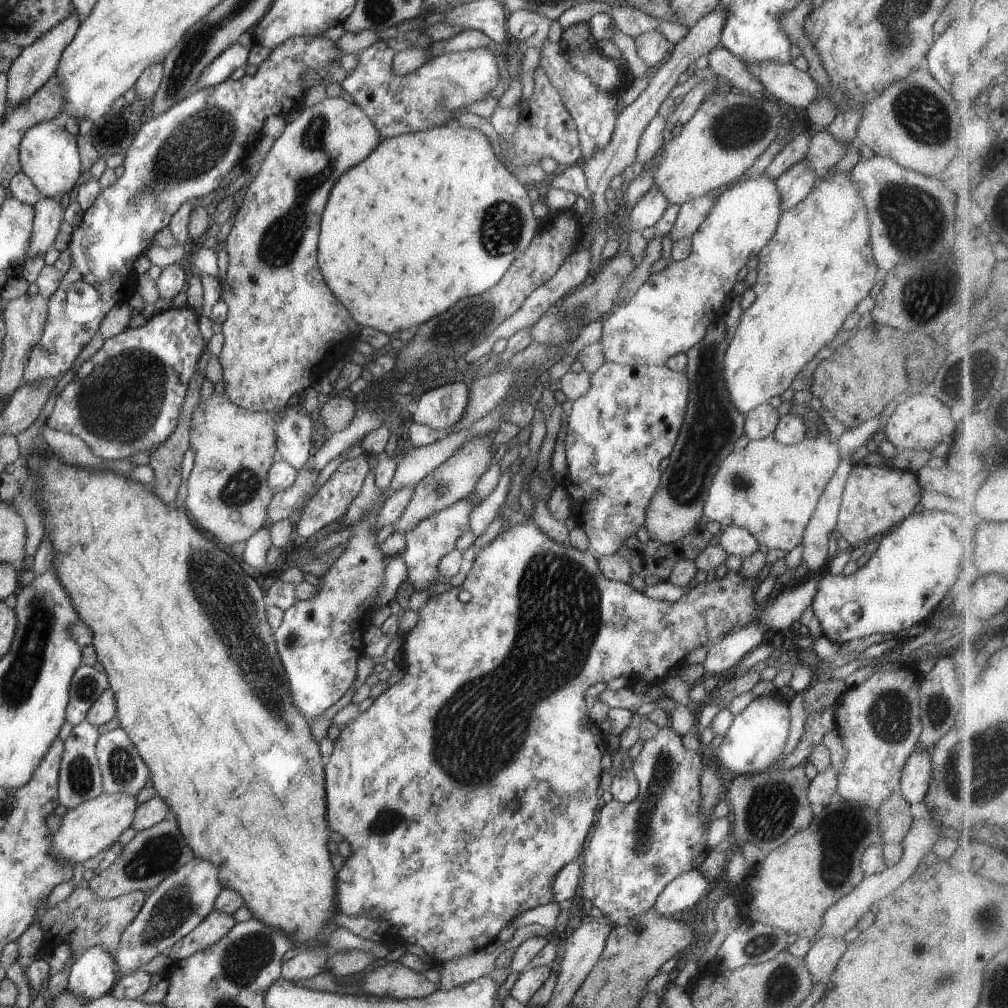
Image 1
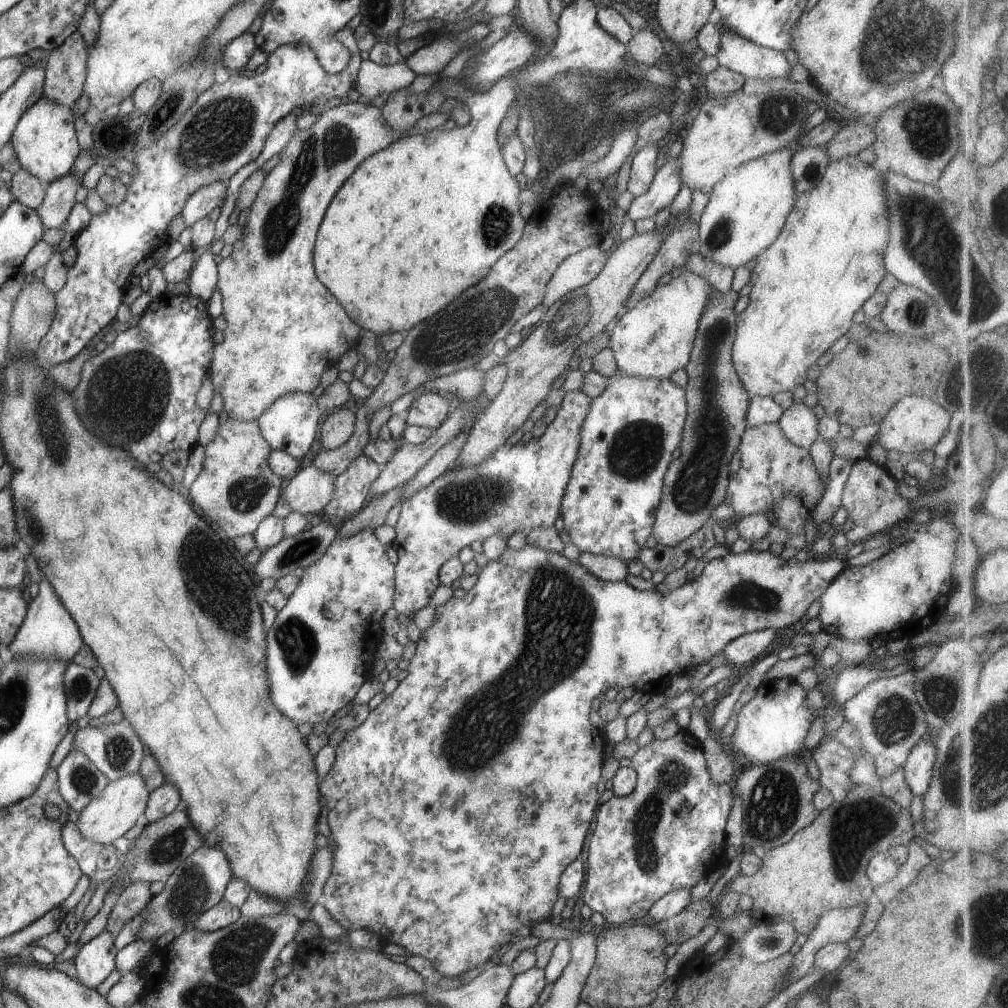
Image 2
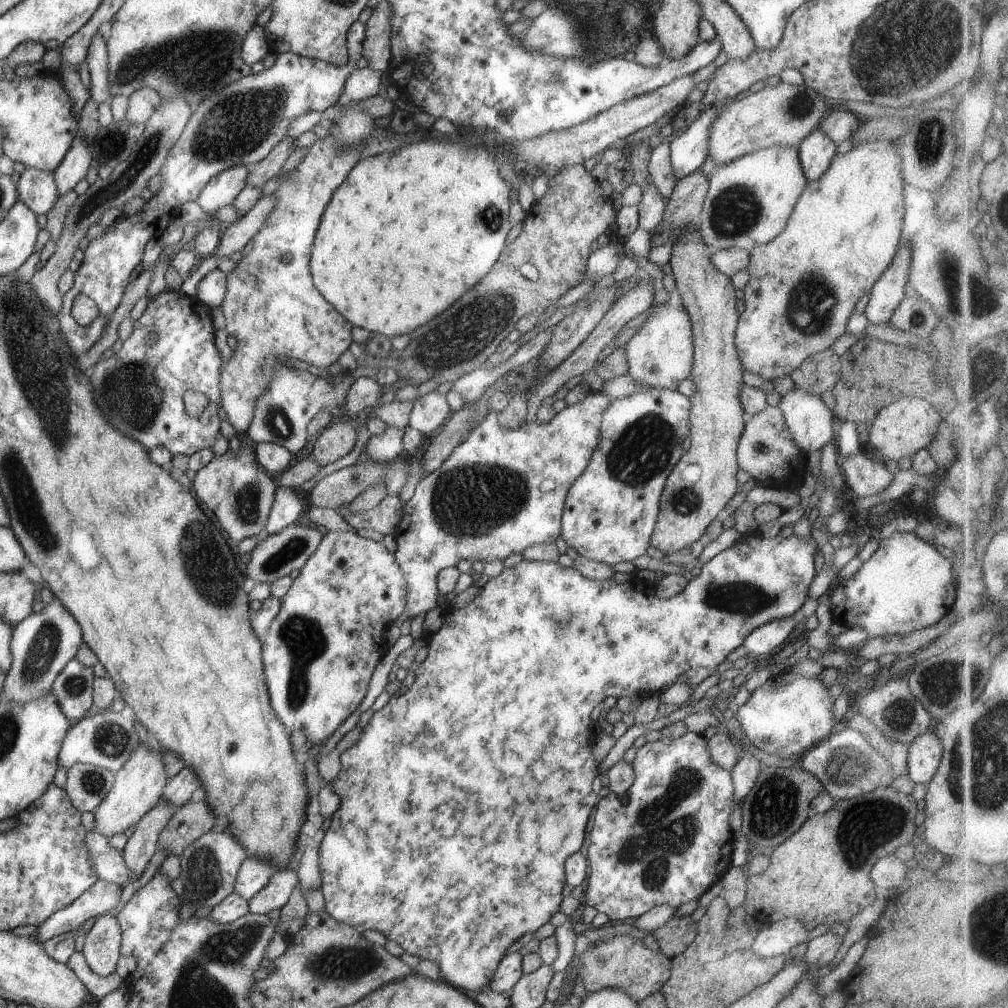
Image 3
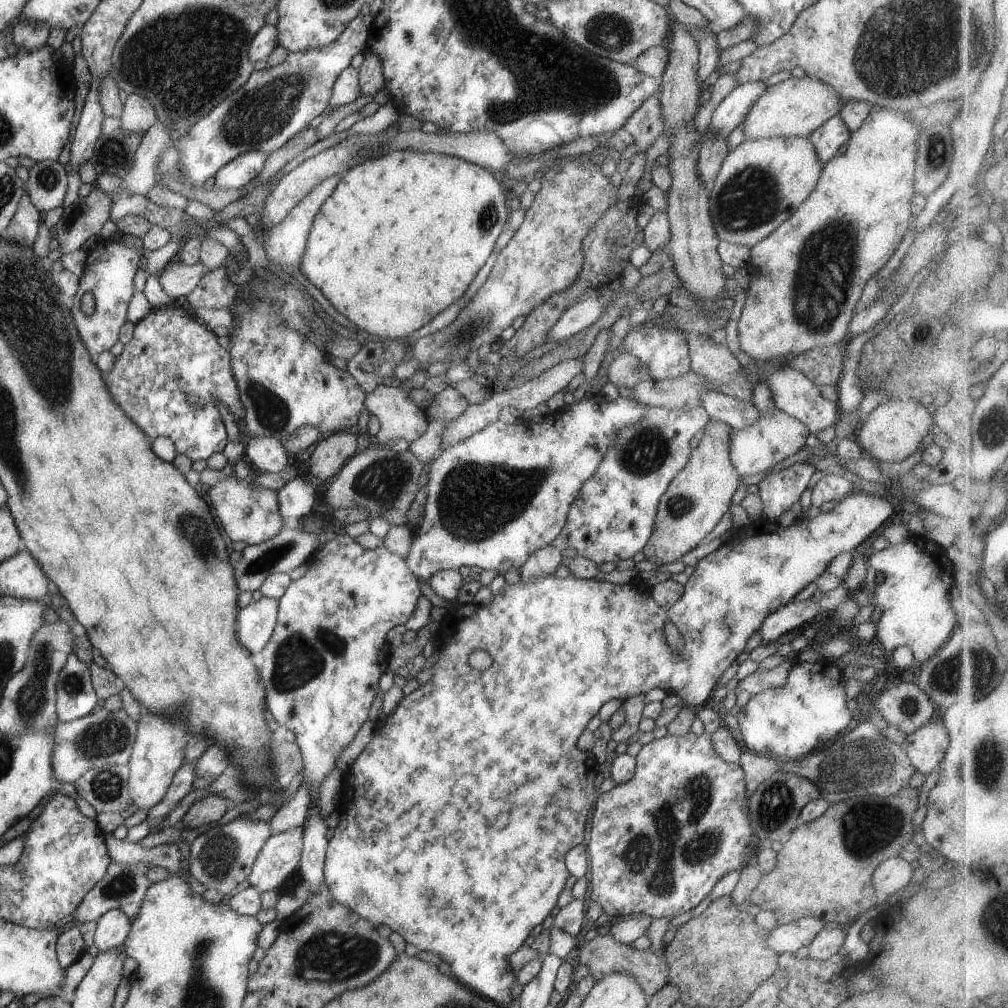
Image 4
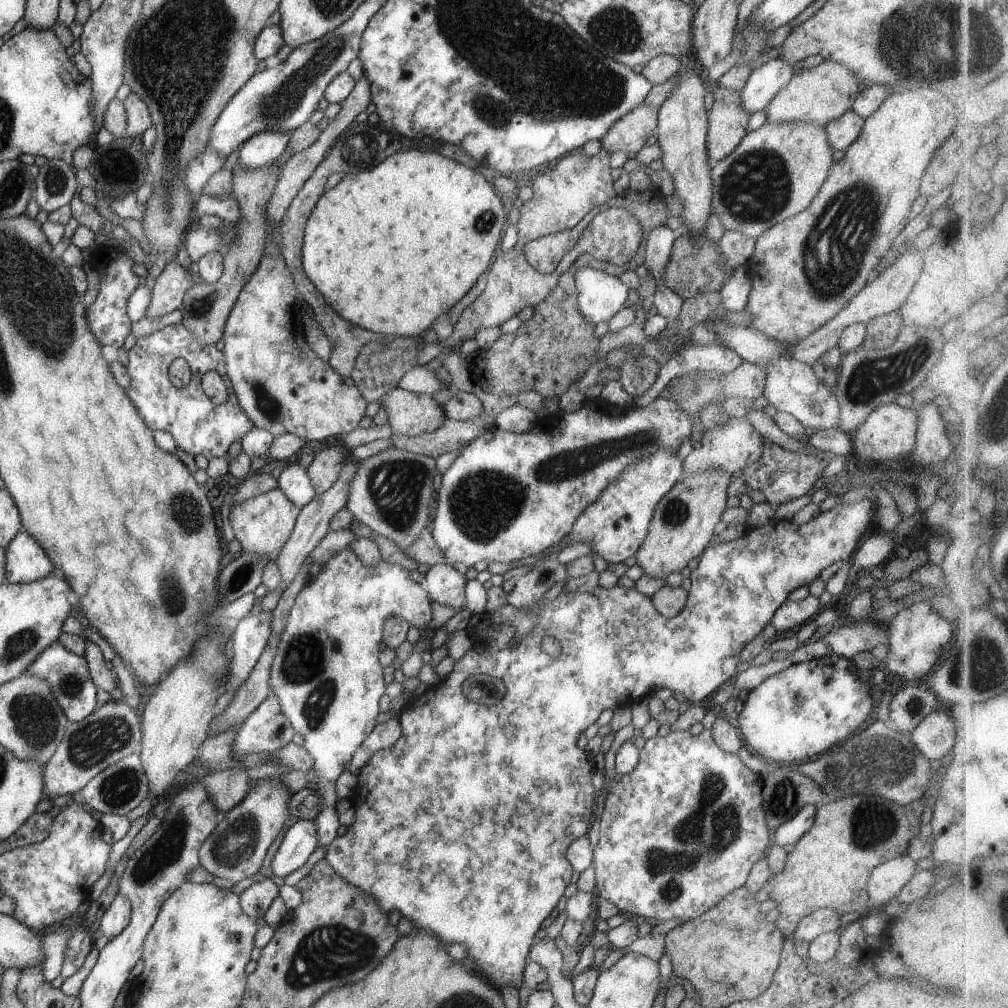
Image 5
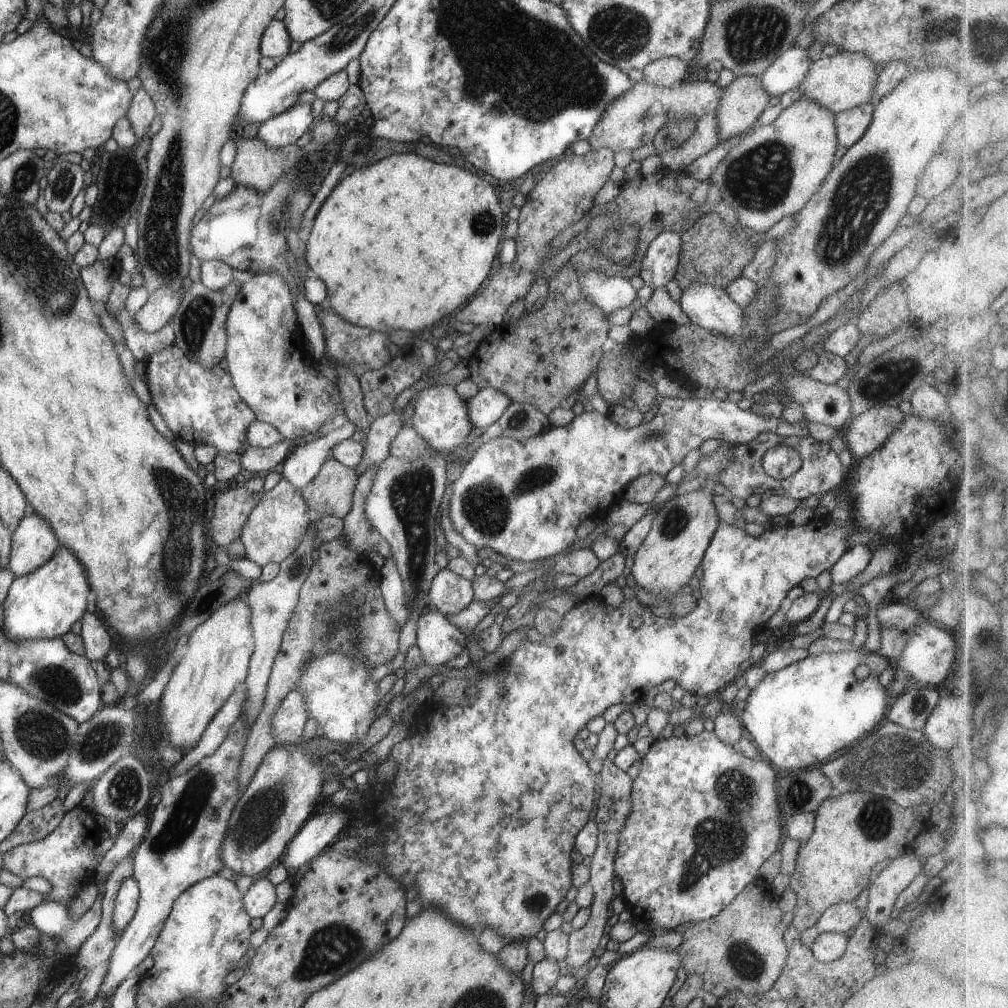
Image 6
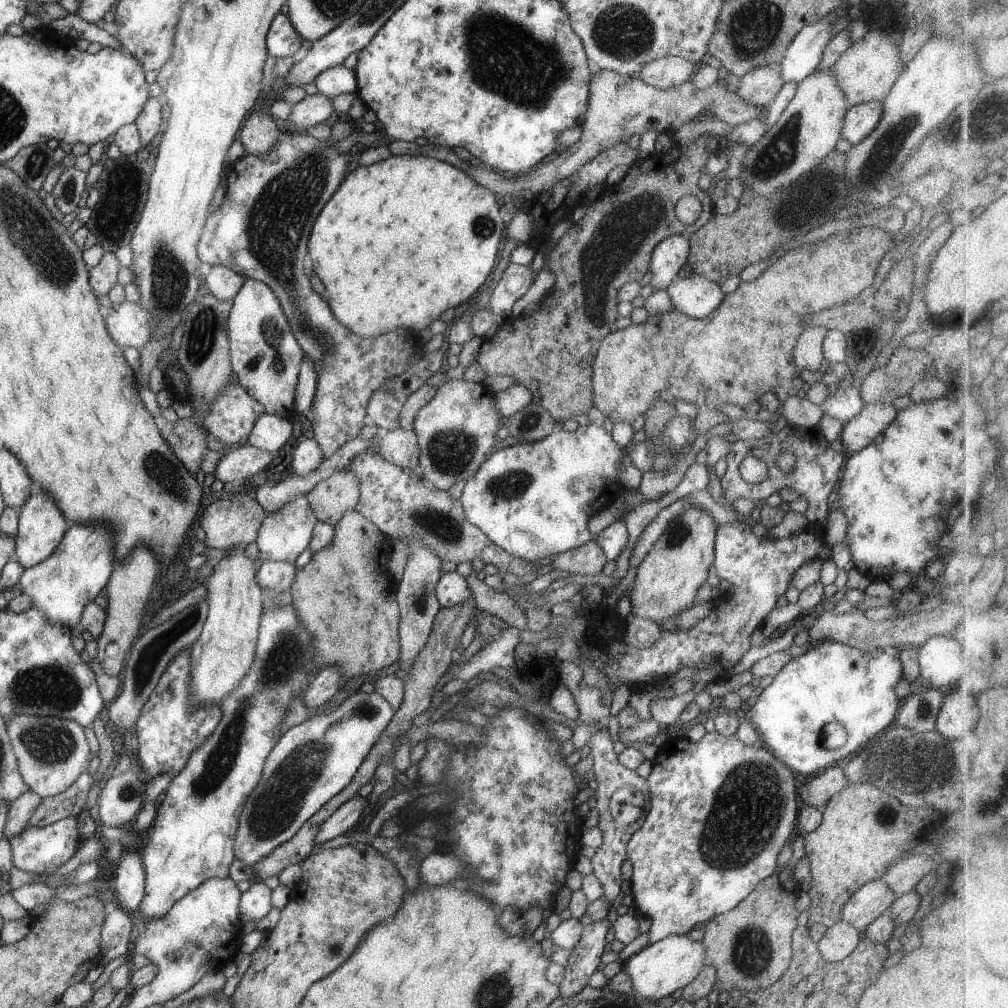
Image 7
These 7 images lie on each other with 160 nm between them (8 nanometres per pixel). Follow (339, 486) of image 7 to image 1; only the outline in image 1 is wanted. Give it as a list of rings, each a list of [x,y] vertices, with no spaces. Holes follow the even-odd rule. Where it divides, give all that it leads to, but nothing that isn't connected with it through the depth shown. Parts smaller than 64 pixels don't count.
[[[333,393],[322,401],[324,407],[320,410],[320,418],[329,433],[339,432],[350,426],[356,412],[350,399],[342,394]]]

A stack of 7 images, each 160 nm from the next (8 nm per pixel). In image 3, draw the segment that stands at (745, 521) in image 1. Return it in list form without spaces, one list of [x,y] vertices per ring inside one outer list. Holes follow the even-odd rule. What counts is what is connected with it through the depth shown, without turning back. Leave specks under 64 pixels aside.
[[[768,405],[762,412],[746,418],[737,446],[737,465],[758,480],[758,486],[790,490],[794,484],[801,484],[806,473],[805,455],[794,440],[780,407]]]

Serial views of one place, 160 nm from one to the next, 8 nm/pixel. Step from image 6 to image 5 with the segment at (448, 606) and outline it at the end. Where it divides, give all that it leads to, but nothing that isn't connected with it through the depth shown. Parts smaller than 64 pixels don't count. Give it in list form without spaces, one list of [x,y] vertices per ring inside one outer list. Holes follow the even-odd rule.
[[[452,565],[431,566],[425,579],[424,589],[430,602],[438,602],[450,608],[462,608],[466,605],[465,586],[468,580]]]

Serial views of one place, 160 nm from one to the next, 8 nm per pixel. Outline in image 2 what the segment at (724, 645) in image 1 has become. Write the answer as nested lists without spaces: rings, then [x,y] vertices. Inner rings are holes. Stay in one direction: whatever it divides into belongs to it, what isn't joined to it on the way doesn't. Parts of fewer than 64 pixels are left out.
[[[765,629],[738,636],[736,640],[728,642],[724,648],[726,662],[730,666],[750,664],[754,660],[758,662],[773,652],[774,640],[776,640],[774,629]]]

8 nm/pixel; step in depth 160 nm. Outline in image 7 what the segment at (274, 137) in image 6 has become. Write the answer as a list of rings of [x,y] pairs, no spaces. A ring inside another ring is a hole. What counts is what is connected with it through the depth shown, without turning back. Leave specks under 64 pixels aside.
[[[324,94],[307,95],[297,104],[291,104],[292,111],[285,122],[280,122],[283,129],[294,134],[306,133],[318,124],[326,124],[336,117],[332,99]]]

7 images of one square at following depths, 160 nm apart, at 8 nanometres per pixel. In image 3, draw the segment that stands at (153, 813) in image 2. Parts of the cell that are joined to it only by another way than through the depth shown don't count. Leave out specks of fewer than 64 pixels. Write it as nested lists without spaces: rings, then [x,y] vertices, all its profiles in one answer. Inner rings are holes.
[[[186,765],[177,776],[170,778],[162,799],[174,808],[180,809],[184,804],[199,796],[200,790],[200,778],[192,767]]]

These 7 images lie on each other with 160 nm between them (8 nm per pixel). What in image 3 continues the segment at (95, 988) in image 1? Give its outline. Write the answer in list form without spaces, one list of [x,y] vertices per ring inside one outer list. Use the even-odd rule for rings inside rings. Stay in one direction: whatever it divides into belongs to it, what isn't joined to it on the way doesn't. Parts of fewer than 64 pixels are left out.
[[[104,914],[94,922],[82,951],[94,973],[102,977],[112,975],[121,956],[122,940],[123,931],[117,916]]]

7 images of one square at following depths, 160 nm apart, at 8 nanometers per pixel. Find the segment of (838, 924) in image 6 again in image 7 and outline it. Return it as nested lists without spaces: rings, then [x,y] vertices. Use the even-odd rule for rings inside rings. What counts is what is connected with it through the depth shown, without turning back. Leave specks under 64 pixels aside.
[[[883,879],[868,882],[856,890],[850,896],[850,901],[844,904],[841,920],[852,924],[856,930],[864,934],[876,918],[889,914],[897,898]]]

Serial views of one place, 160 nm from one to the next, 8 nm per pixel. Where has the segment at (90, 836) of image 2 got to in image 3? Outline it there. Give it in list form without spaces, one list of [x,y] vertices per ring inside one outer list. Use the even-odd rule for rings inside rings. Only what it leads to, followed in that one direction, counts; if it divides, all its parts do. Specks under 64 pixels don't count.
[[[140,744],[133,751],[132,757],[125,766],[115,774],[113,790],[101,803],[101,806],[94,811],[95,832],[110,838],[117,833],[124,833],[131,826],[136,826],[162,800],[169,780],[159,752],[151,749],[148,745]]]

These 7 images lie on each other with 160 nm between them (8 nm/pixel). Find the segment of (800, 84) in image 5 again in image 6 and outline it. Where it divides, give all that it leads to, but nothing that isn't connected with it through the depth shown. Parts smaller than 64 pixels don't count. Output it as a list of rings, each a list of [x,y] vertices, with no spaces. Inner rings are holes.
[[[840,51],[834,56],[822,56],[819,60],[811,64],[807,77],[800,84],[803,90],[800,99],[810,99],[814,102],[819,102],[834,114],[842,111],[850,110],[854,107],[870,103],[877,88],[878,68],[875,62],[872,62],[864,53],[851,53],[850,51]]]

